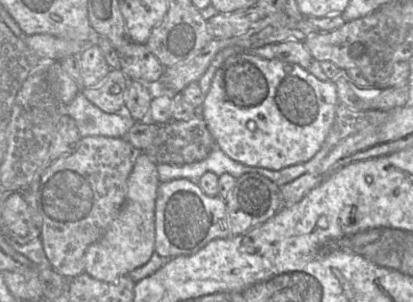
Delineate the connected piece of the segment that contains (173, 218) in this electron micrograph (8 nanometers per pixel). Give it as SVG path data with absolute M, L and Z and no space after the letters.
M187 179L161 182L155 202L155 253L170 259L192 255L215 239L234 236L230 230L226 204L219 196L209 196Z

